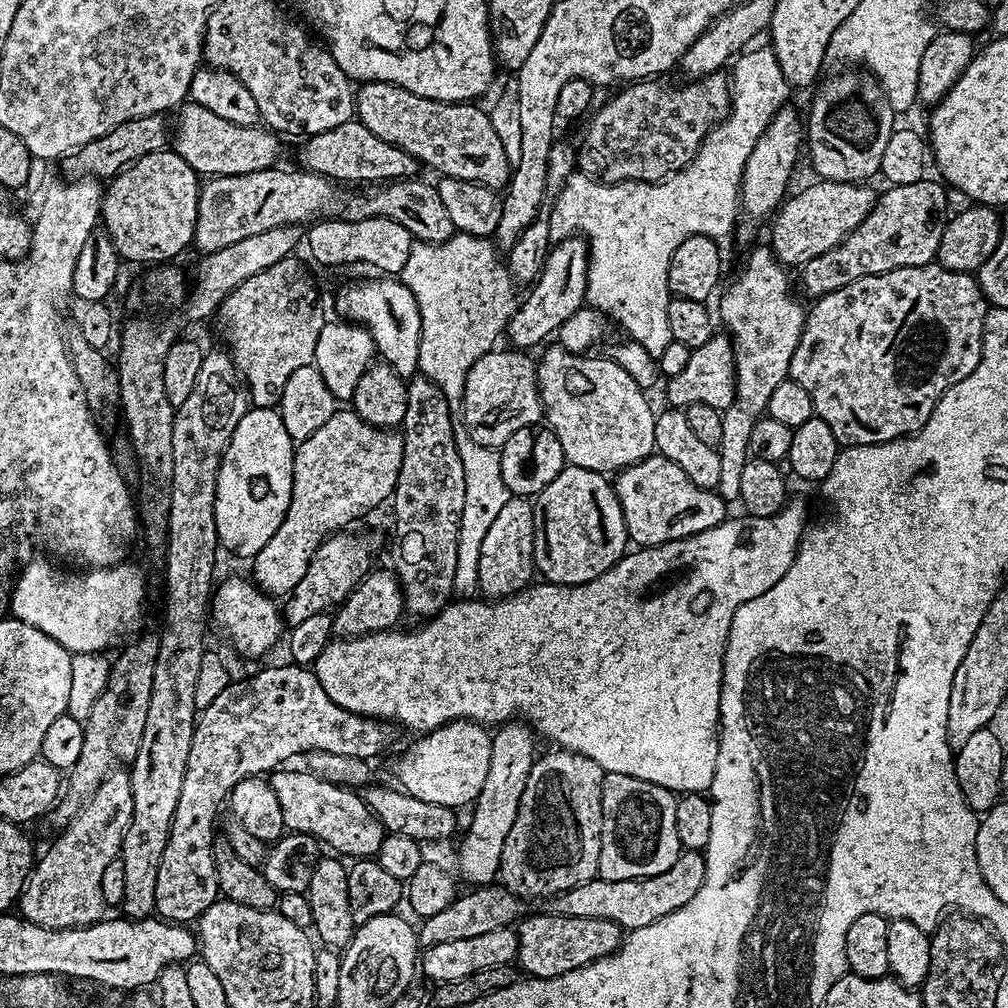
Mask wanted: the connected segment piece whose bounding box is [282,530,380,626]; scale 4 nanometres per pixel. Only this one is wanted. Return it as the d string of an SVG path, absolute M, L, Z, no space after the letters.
M356 530L334 532L322 542L322 546L318 546L314 558L310 558L310 566L306 566L302 582L298 582L298 586L294 586L294 590L283 601L282 616L289 625L300 624L315 615L331 613L339 608L360 579L373 567L372 559L380 548L379 538L372 532L352 531Z

